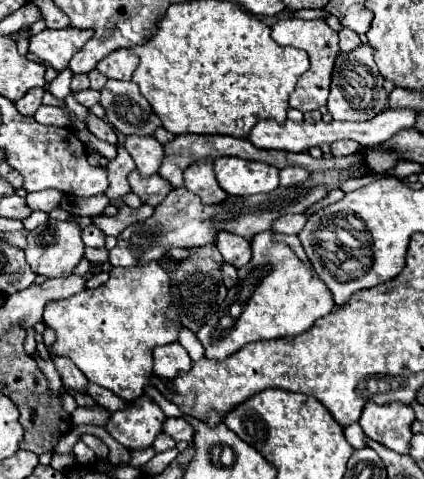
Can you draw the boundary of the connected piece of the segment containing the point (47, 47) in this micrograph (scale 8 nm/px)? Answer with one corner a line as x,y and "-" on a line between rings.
62,28
62,30
42,30
36,36
30,36
30,52
40,60
50,64
54,70
62,72
68,68
70,58
92,38
90,30

